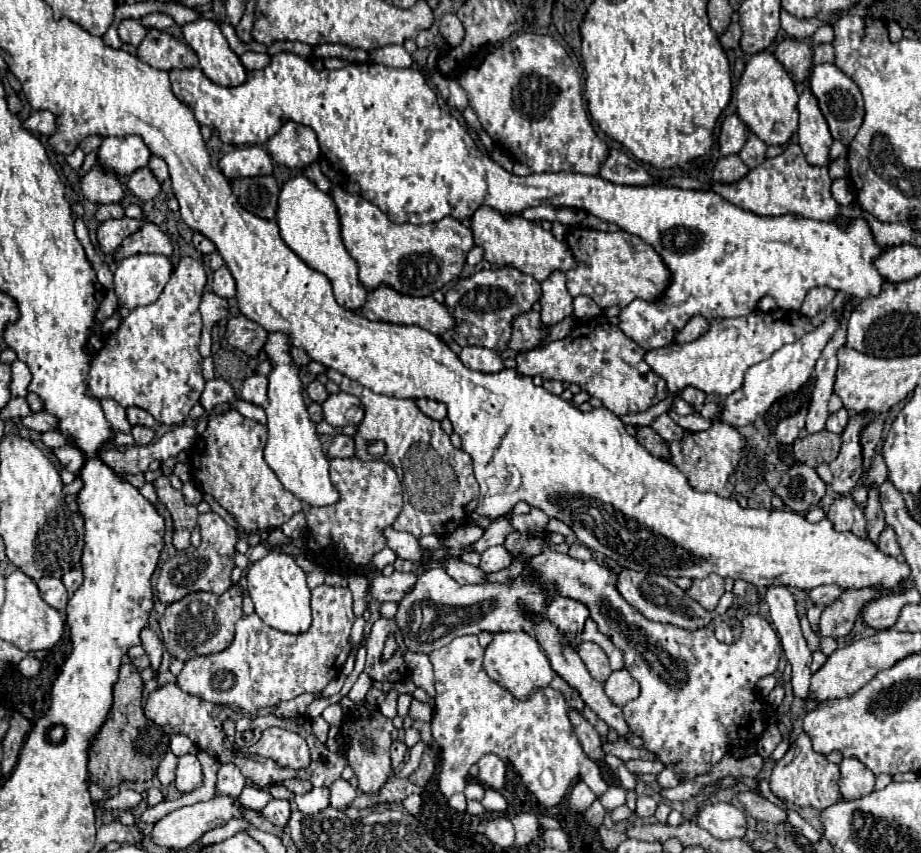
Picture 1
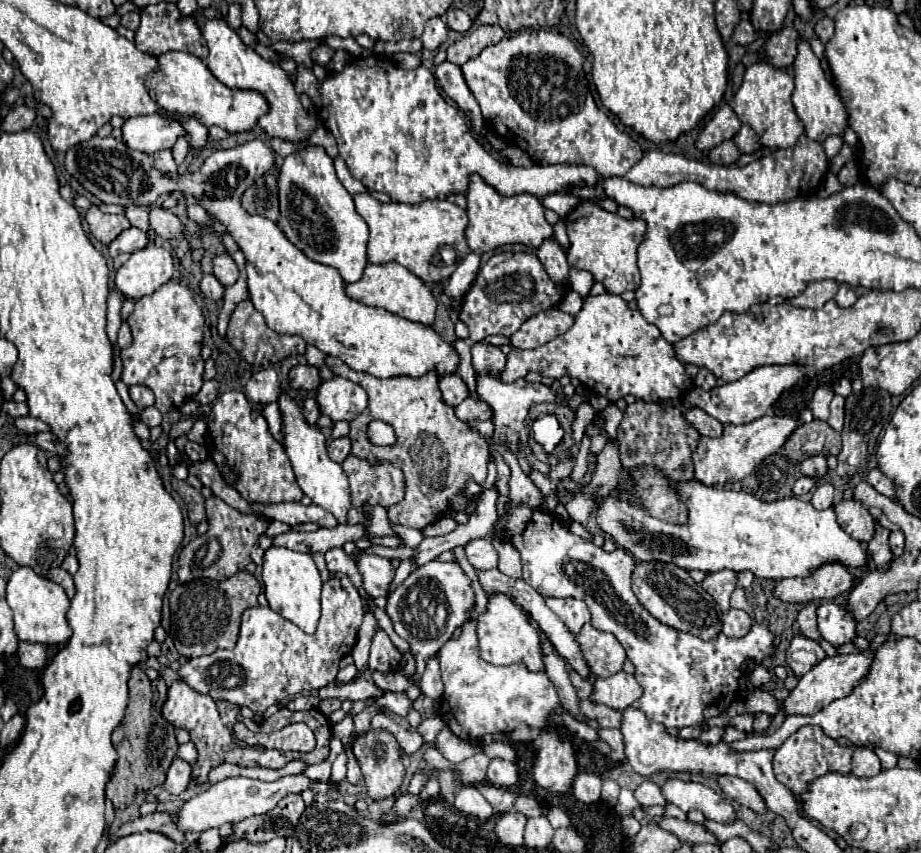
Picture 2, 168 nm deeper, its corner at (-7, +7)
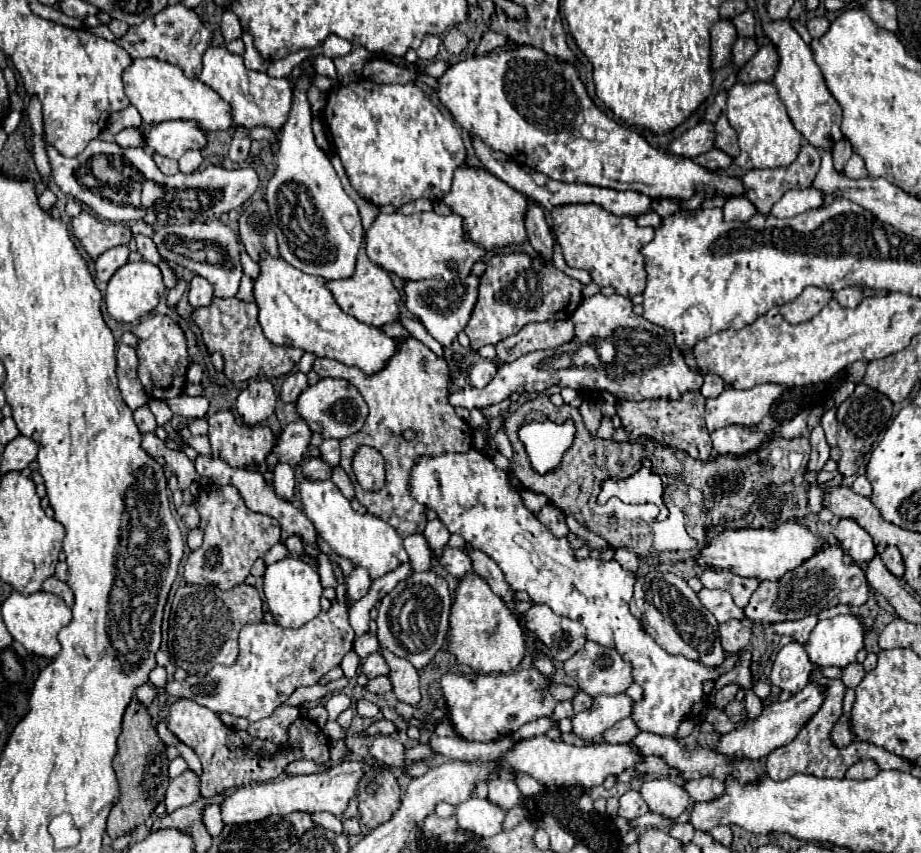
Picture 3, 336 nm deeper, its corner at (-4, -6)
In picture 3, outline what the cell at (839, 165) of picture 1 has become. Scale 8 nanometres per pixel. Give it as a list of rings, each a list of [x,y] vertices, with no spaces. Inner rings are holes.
[[[841,139],[841,141],[837,141],[835,143],[835,147],[833,147],[833,159],[835,159],[835,169],[841,173],[843,171],[843,167],[845,167],[845,163],[847,163],[847,159],[851,157],[851,143],[847,141],[847,139]]]

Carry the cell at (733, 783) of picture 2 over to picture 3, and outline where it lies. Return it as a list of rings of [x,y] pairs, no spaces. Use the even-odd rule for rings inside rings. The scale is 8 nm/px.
[[[701,777],[701,779],[691,779],[683,785],[687,789],[687,793],[693,797],[693,801],[711,801],[711,799],[719,799],[719,795],[723,795],[725,791],[725,783],[711,779],[711,777]]]

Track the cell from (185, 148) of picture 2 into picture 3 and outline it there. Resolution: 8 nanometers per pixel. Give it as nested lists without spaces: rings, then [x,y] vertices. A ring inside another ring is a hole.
[[[187,151],[187,153],[179,159],[179,171],[181,171],[181,173],[193,173],[201,163],[203,163],[203,157],[201,157],[199,151]]]

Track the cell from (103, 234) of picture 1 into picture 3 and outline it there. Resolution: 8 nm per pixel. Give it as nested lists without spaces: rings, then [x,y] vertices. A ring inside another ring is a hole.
[[[83,211],[79,217],[73,217],[73,233],[81,241],[83,249],[91,255],[91,259],[97,259],[111,247],[127,245],[133,237],[125,223],[105,221],[89,211]]]

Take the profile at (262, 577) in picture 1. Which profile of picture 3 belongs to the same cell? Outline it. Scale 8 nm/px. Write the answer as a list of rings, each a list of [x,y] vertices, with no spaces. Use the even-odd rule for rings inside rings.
[[[285,557],[273,565],[267,565],[267,571],[263,575],[263,591],[265,591],[269,611],[277,621],[277,625],[281,627],[299,629],[305,623],[309,623],[313,617],[317,617],[317,613],[321,611],[319,599],[323,587],[319,583],[319,575],[299,557]]]

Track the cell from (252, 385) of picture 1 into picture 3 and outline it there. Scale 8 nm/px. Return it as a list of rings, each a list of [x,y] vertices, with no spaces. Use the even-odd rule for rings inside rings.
[[[267,379],[251,381],[249,387],[237,397],[237,413],[247,425],[257,425],[273,415],[275,403],[277,395]]]

